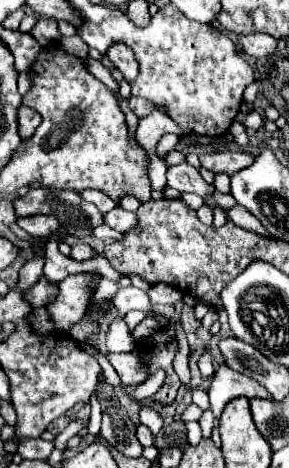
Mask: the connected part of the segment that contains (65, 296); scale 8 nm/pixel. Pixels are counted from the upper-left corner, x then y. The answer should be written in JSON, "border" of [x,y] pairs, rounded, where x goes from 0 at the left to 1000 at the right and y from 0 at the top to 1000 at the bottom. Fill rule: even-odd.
{"border":[[[311,583],[242,588],[201,605],[201,635],[159,652],[166,677],[187,690],[194,707],[242,712],[242,703],[291,677],[318,609],[325,605],[311,596]]]}

